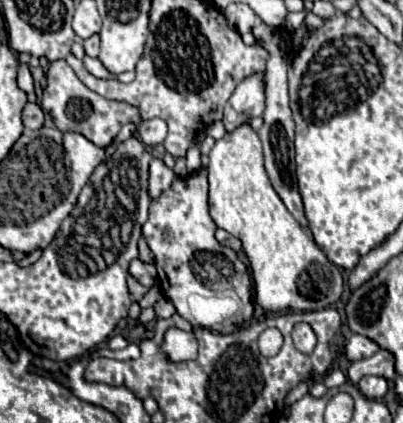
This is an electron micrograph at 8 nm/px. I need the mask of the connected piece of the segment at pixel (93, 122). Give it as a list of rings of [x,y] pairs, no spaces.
[[[64,59],[50,63],[46,77],[48,77],[48,87],[44,89],[42,109],[50,113],[50,117],[54,119],[54,125],[58,129],[76,131],[98,147],[108,147],[112,143],[112,139],[118,135],[122,123],[134,121],[134,117],[138,115],[138,109],[134,109],[132,105],[104,99],[98,93],[90,91],[86,85],[82,85],[82,81],[76,77],[72,67]]]

